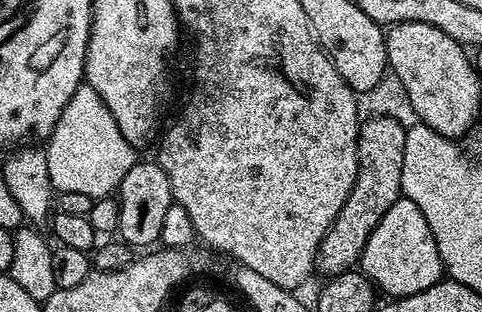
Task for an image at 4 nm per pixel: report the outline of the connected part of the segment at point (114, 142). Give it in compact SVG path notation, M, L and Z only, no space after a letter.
M82 83L75 95L71 95L67 107L63 107L44 151L47 171L57 193L75 191L91 195L94 199L116 194L123 175L127 175L139 159L138 150L123 139L123 131L119 131L115 115L111 115L107 103L99 99L99 91L88 83Z

